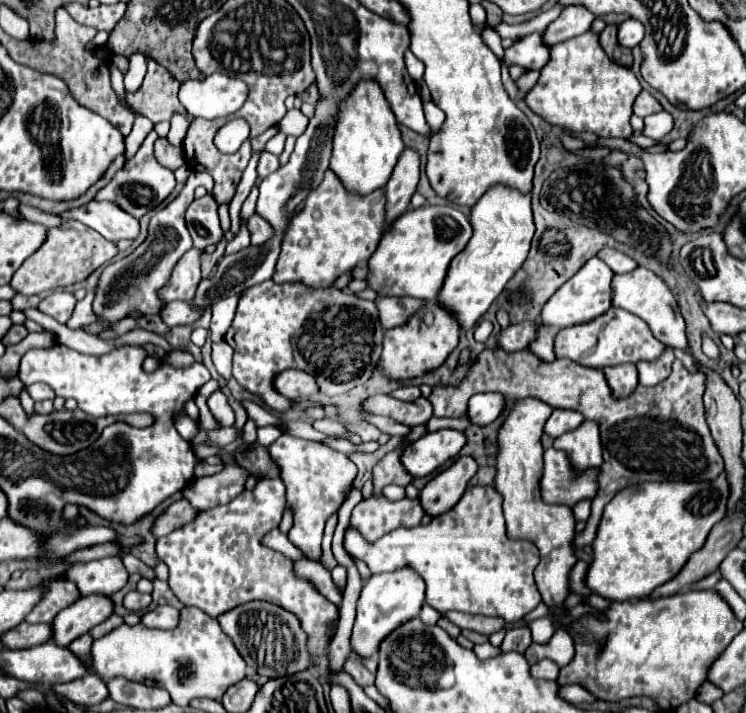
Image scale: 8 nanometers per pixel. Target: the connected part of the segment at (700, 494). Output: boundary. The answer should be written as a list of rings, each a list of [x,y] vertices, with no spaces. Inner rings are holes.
[[[726,473],[714,481],[638,483],[618,491],[604,507],[592,545],[594,561],[586,575],[588,587],[610,601],[648,597],[656,587],[676,577],[688,557],[704,545],[710,529],[724,519],[728,499]]]

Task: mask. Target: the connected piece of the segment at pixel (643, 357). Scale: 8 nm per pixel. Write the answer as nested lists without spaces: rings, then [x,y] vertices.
[[[610,307],[606,313],[600,317],[588,321],[588,323],[578,323],[566,329],[560,329],[556,335],[556,355],[558,357],[568,357],[584,367],[612,367],[612,365],[622,365],[622,363],[638,363],[638,361],[656,361],[664,353],[664,345],[656,341],[656,337],[650,333],[648,325],[618,307]]]

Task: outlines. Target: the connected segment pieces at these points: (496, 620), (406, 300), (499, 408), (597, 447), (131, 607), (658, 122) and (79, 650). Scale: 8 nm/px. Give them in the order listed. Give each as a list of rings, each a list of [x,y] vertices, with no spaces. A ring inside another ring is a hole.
[[[452,611],[452,613],[446,613],[446,617],[456,623],[460,629],[470,629],[470,631],[476,631],[476,633],[482,633],[482,635],[492,635],[500,629],[506,629],[506,621],[502,617],[476,617],[476,615],[466,615],[466,613],[458,613],[458,611]]]
[[[382,297],[376,301],[378,317],[384,329],[404,325],[404,321],[408,321],[408,317],[412,317],[412,313],[416,313],[414,309],[420,309],[420,305],[424,305],[424,301],[416,301],[414,297]]]
[[[484,393],[484,395],[474,395],[468,405],[468,419],[474,425],[490,425],[500,417],[504,411],[504,395],[500,393]]]
[[[584,421],[580,429],[554,439],[554,447],[564,451],[574,471],[586,471],[602,465],[600,431],[594,421]]]
[[[130,591],[124,595],[124,607],[128,611],[140,611],[140,609],[146,609],[150,605],[152,597],[150,595],[144,595],[144,593],[138,593],[138,591]]]
[[[660,111],[656,115],[648,115],[644,117],[644,129],[642,135],[650,137],[650,139],[662,139],[666,133],[672,131],[672,115],[666,111]]]
[[[86,633],[86,635],[82,635],[80,639],[74,639],[70,645],[68,645],[68,649],[74,653],[74,655],[78,655],[78,657],[88,657],[86,653],[88,653],[88,647],[92,645],[92,637]]]

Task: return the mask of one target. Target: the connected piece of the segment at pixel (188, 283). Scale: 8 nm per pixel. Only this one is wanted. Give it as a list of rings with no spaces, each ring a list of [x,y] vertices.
[[[194,247],[182,255],[172,271],[168,285],[160,289],[164,303],[174,299],[192,299],[192,293],[196,293],[196,285],[200,283],[200,255],[200,249]]]

